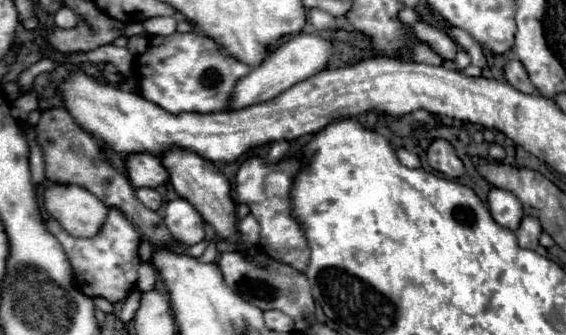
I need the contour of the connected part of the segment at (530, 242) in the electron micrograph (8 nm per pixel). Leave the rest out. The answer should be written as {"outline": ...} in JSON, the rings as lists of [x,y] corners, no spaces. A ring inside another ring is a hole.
{"outline":[[[524,217],[522,223],[520,223],[520,227],[518,227],[518,231],[516,231],[520,247],[524,247],[524,249],[536,249],[540,233],[542,233],[542,229],[540,229],[538,219]]]}

